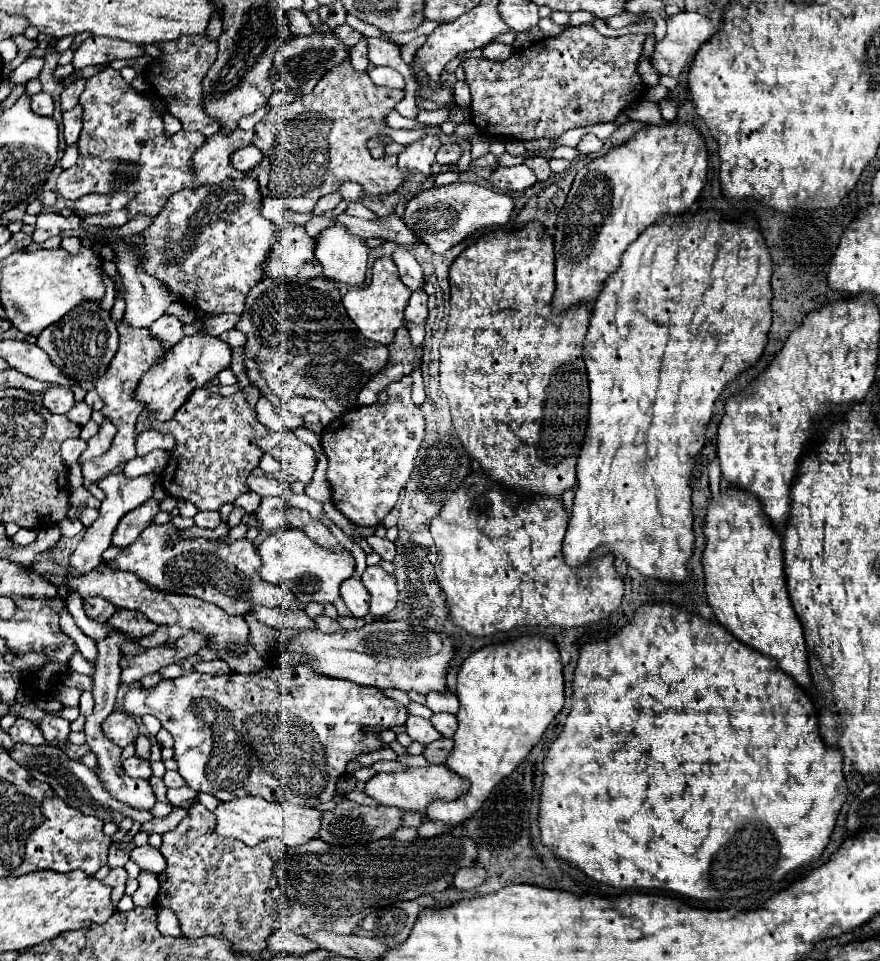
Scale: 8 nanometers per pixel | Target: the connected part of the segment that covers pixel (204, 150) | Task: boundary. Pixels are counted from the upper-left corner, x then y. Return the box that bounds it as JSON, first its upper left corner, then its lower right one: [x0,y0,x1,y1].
[192,129,254,189]

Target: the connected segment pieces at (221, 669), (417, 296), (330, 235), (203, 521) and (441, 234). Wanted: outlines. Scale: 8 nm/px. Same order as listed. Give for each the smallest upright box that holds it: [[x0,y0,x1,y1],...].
[[194,659,230,675],[404,291,428,327],[316,227,368,287],[194,511,220,529],[404,183,514,253]]

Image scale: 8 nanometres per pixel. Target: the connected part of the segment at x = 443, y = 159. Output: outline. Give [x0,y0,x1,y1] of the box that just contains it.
[436,143,462,165]

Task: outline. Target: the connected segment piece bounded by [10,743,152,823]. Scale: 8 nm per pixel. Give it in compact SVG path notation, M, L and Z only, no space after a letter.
M16 743L10 749L10 757L18 765L24 765L24 769L28 769L28 773L36 781L48 783L58 793L58 797L62 797L68 805L72 805L74 809L78 809L78 811L82 811L86 815L96 815L102 821L114 821L114 823L120 823L124 817L130 817L132 821L140 821L140 823L146 823L146 821L152 819L150 811L132 809L128 805L122 805L120 801L112 799L110 793L98 781L98 775L94 771L90 771L86 765L70 759L64 751L60 751L56 747L48 747L48 745L34 747L34 745L26 745L26 743Z

